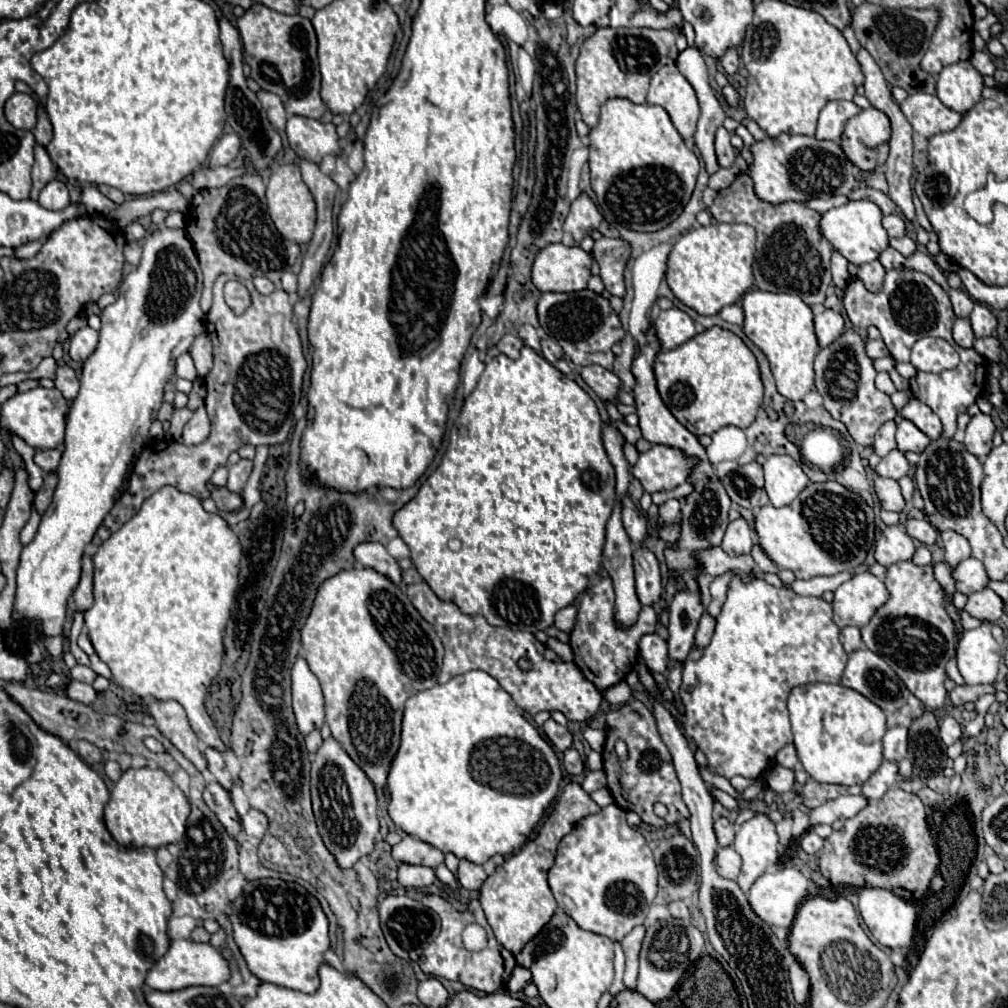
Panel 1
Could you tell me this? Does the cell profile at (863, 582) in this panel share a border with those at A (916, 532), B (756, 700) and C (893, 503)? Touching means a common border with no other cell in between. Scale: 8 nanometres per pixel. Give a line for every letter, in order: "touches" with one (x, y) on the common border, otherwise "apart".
A: apart
B: touches (832, 617)
C: apart

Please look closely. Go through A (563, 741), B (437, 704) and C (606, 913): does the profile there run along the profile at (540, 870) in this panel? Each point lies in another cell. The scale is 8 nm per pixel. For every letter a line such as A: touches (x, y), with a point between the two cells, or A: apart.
A: apart
B: touches (538, 825)
C: touches (555, 854)

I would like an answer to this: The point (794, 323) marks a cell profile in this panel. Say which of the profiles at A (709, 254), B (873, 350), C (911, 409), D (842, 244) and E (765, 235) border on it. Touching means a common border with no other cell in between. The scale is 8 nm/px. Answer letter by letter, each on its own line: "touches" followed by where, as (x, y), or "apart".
A: touches (745, 292)
B: apart
C: apart
D: apart
E: touches (784, 292)

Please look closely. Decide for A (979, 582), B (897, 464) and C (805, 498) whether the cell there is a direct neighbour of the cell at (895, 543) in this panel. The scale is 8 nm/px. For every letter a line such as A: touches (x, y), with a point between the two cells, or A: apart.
A: apart
B: apart
C: touches (873, 540)

